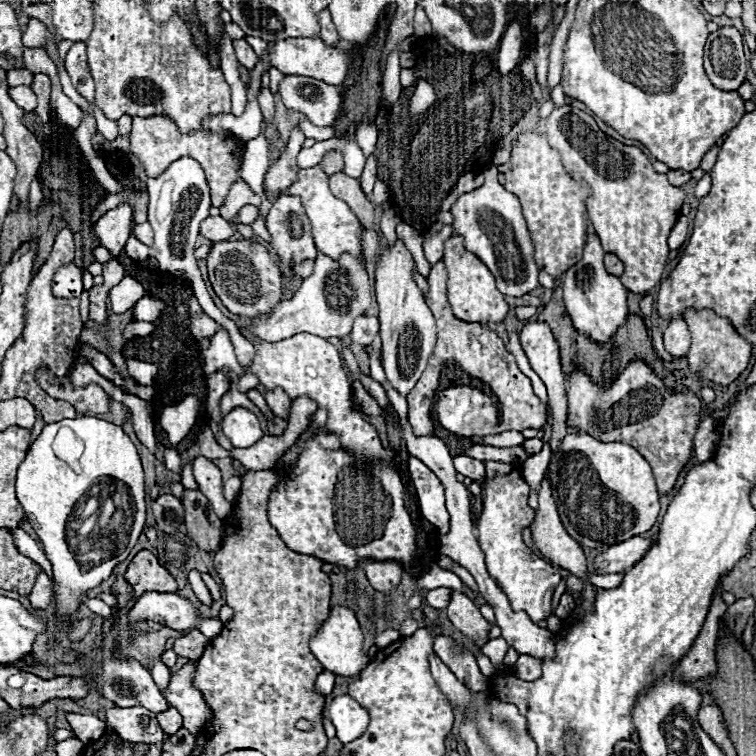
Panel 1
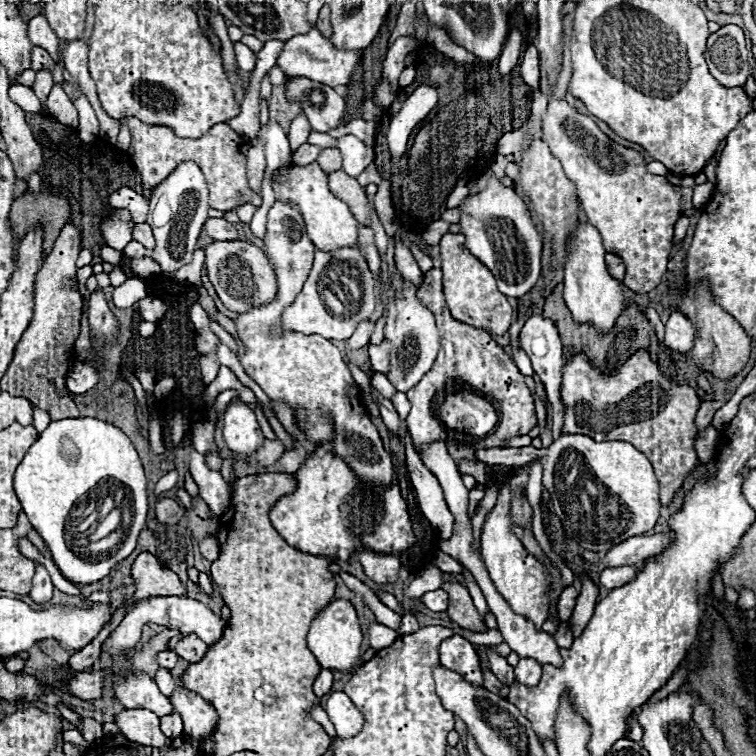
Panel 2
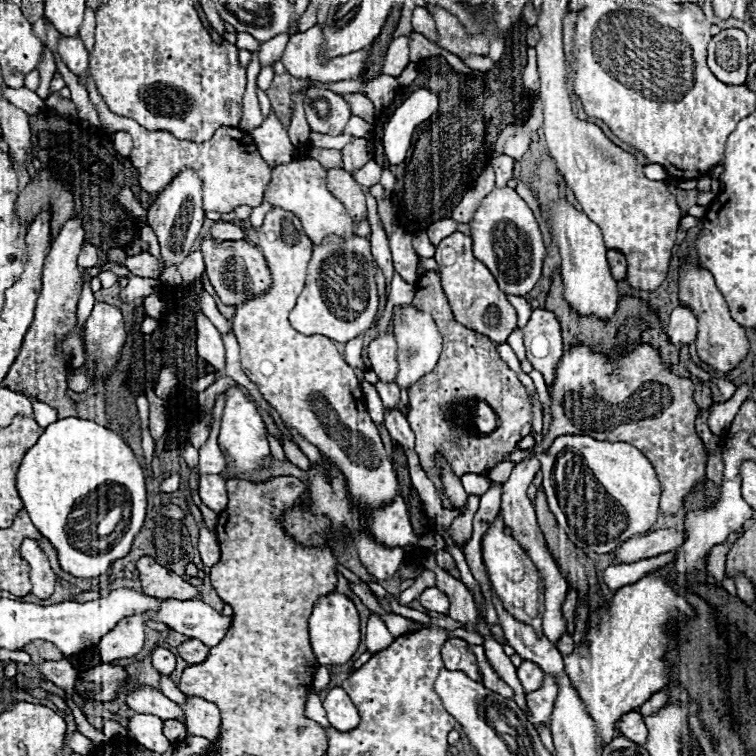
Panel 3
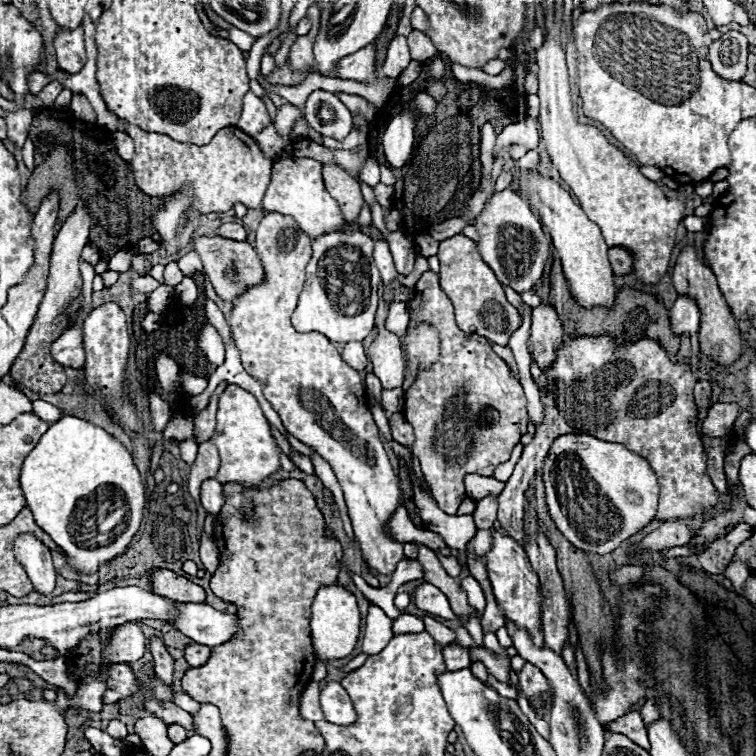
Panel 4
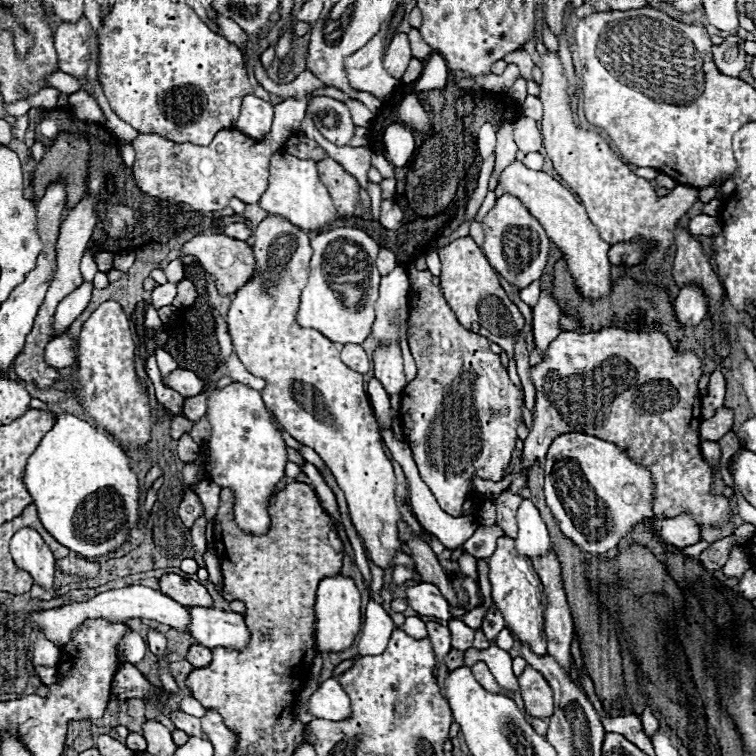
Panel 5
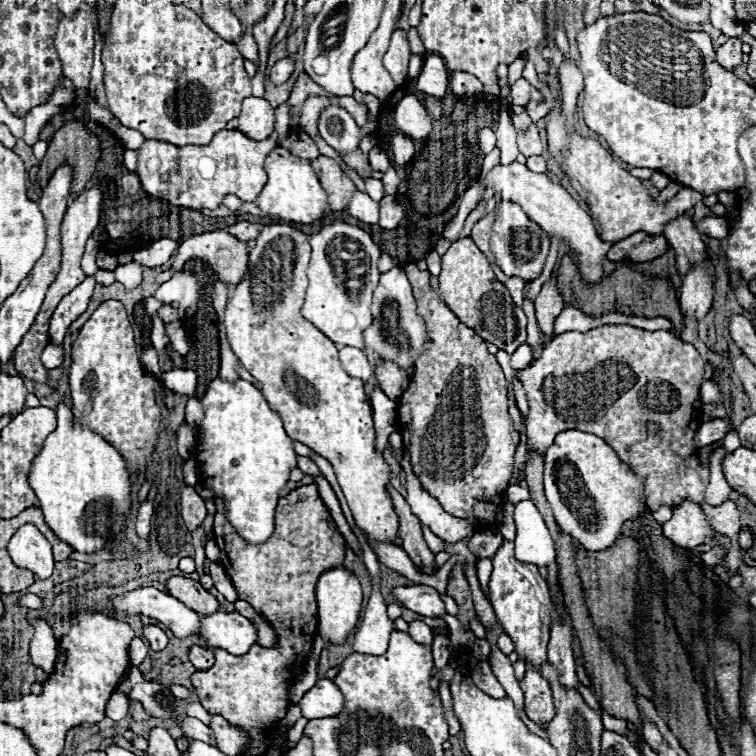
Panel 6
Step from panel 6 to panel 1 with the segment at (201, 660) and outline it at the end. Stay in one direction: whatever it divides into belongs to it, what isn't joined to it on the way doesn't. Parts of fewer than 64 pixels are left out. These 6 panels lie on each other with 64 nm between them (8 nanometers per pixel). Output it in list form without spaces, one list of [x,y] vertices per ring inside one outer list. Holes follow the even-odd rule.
[[[190,630],[186,636],[176,638],[172,650],[174,650],[178,656],[184,656],[184,658],[188,658],[188,660],[198,660],[198,658],[204,654],[206,646],[208,646],[208,640],[206,640],[198,630]]]

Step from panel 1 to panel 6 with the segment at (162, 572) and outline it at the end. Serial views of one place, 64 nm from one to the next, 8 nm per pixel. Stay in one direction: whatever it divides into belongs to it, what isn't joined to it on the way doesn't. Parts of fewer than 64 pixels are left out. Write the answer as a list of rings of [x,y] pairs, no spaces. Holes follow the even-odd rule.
[[[172,576],[168,580],[168,594],[172,594],[174,598],[178,598],[180,602],[184,602],[186,606],[190,606],[192,610],[196,610],[202,616],[214,614],[220,608],[220,602],[200,586],[200,582],[190,580],[190,578],[180,578],[180,576]]]

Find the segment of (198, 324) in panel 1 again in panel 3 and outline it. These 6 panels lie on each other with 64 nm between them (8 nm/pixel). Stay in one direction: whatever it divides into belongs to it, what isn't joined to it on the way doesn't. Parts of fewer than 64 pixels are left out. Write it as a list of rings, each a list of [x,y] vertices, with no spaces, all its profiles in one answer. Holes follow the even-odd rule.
[[[222,334],[222,340],[224,340],[224,346],[226,346],[226,368],[224,368],[224,370],[216,370],[214,380],[218,380],[220,376],[232,378],[236,384],[244,386],[244,388],[254,396],[254,400],[270,414],[270,406],[268,406],[268,402],[260,396],[258,386],[256,386],[256,384],[242,372],[242,368],[240,368],[240,354],[238,354],[238,342],[236,342],[236,338],[234,338],[232,334]]]

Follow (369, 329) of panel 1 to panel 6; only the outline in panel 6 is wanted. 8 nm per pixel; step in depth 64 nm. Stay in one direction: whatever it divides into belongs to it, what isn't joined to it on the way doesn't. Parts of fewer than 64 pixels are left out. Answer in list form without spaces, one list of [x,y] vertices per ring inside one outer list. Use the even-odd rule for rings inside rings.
[[[346,346],[340,350],[340,362],[342,362],[342,368],[352,376],[352,378],[360,378],[364,384],[372,378],[374,370],[370,366],[370,362],[366,360],[366,356],[362,354],[362,350],[358,348],[352,348],[352,346]]]

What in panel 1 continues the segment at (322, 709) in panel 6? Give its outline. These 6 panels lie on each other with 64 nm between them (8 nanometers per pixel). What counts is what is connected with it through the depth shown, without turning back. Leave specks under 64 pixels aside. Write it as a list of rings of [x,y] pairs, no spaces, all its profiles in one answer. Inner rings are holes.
[[[348,694],[336,696],[328,704],[328,714],[336,726],[336,736],[344,744],[362,736],[370,720],[368,712],[362,706],[358,706],[358,702],[354,702],[354,698],[350,698]]]

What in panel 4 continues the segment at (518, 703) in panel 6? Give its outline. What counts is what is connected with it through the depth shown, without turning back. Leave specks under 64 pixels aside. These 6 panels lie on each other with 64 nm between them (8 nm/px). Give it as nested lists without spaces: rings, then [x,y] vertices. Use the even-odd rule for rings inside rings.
[[[482,648],[482,662],[486,664],[488,672],[490,672],[496,680],[500,680],[500,682],[504,682],[504,684],[510,684],[510,656],[508,656],[508,654],[498,656],[498,654],[494,654],[492,650]]]

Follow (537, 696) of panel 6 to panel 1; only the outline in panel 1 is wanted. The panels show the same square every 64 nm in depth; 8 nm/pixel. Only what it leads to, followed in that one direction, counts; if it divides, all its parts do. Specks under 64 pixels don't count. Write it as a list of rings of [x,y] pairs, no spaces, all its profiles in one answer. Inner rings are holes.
[[[520,654],[518,662],[514,664],[514,674],[520,678],[520,680],[526,680],[526,682],[532,682],[536,678],[542,676],[542,670],[540,670],[540,660],[538,658],[530,658],[526,654]]]

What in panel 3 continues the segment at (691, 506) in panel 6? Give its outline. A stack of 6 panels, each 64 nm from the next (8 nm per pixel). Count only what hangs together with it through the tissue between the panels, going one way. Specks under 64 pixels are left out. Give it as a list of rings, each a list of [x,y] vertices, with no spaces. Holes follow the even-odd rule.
[[[660,528],[646,536],[630,538],[616,550],[616,560],[638,562],[644,558],[654,558],[662,552],[676,550],[684,544],[684,532],[678,528]]]

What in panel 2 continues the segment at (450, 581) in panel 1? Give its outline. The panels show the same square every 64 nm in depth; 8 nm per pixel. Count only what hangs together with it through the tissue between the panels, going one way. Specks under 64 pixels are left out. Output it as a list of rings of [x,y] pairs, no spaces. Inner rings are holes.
[[[428,566],[426,570],[420,572],[420,576],[416,576],[412,580],[412,584],[404,590],[404,596],[408,600],[414,600],[414,598],[420,598],[426,590],[438,590],[442,586],[442,582],[446,580],[444,576],[448,576],[448,580],[456,582],[456,578],[452,574],[442,574],[436,566]]]

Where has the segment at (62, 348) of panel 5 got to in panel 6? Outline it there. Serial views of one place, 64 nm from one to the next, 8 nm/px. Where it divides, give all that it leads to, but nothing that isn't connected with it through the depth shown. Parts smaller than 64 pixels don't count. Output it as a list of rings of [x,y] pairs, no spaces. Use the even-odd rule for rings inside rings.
[[[48,344],[42,352],[42,364],[46,368],[58,368],[62,364],[62,346]]]

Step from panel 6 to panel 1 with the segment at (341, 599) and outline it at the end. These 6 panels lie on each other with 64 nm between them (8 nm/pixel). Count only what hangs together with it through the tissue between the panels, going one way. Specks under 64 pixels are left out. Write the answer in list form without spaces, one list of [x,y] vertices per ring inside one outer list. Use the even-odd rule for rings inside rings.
[[[334,606],[324,624],[318,628],[318,632],[310,638],[312,654],[322,662],[326,670],[340,676],[354,676],[366,668],[366,662],[370,662],[370,658],[364,654],[362,644],[364,644],[362,628],[356,620],[356,614],[348,606]]]

